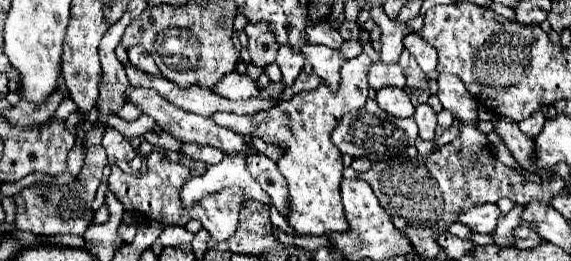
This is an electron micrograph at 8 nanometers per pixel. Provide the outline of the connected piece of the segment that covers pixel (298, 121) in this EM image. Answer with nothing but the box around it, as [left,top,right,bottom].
[212,54,372,236]

